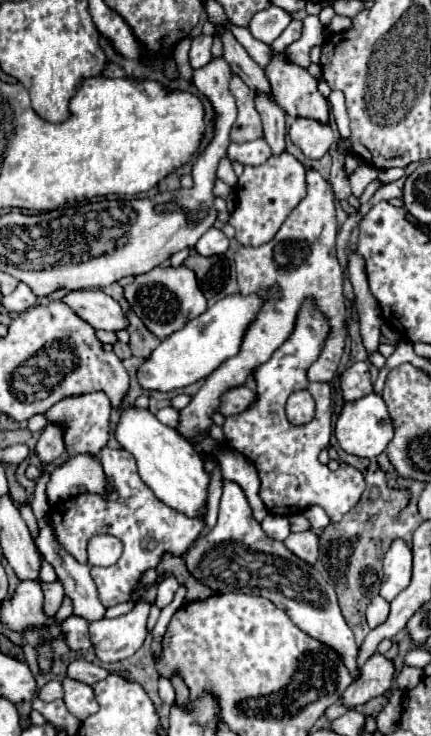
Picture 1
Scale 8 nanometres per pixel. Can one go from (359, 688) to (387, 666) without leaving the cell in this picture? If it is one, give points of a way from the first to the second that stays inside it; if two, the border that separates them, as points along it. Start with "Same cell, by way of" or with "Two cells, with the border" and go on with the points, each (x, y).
Same cell, by way of (370, 675)

